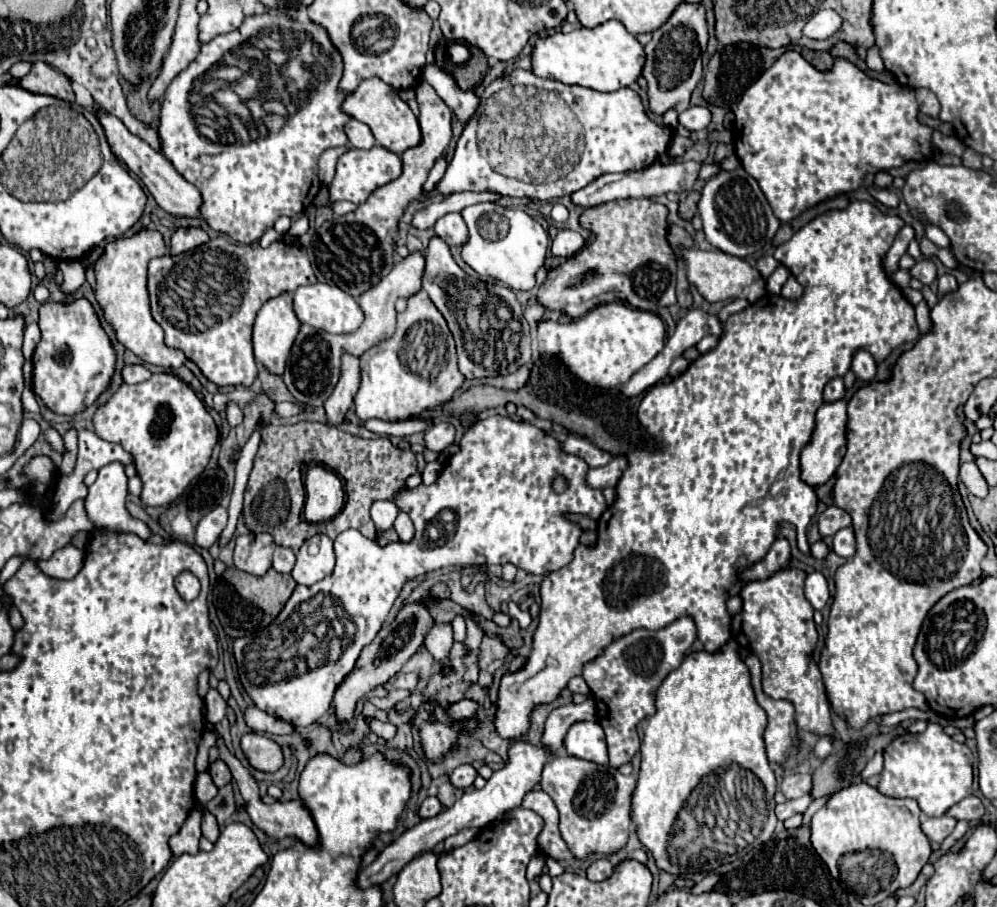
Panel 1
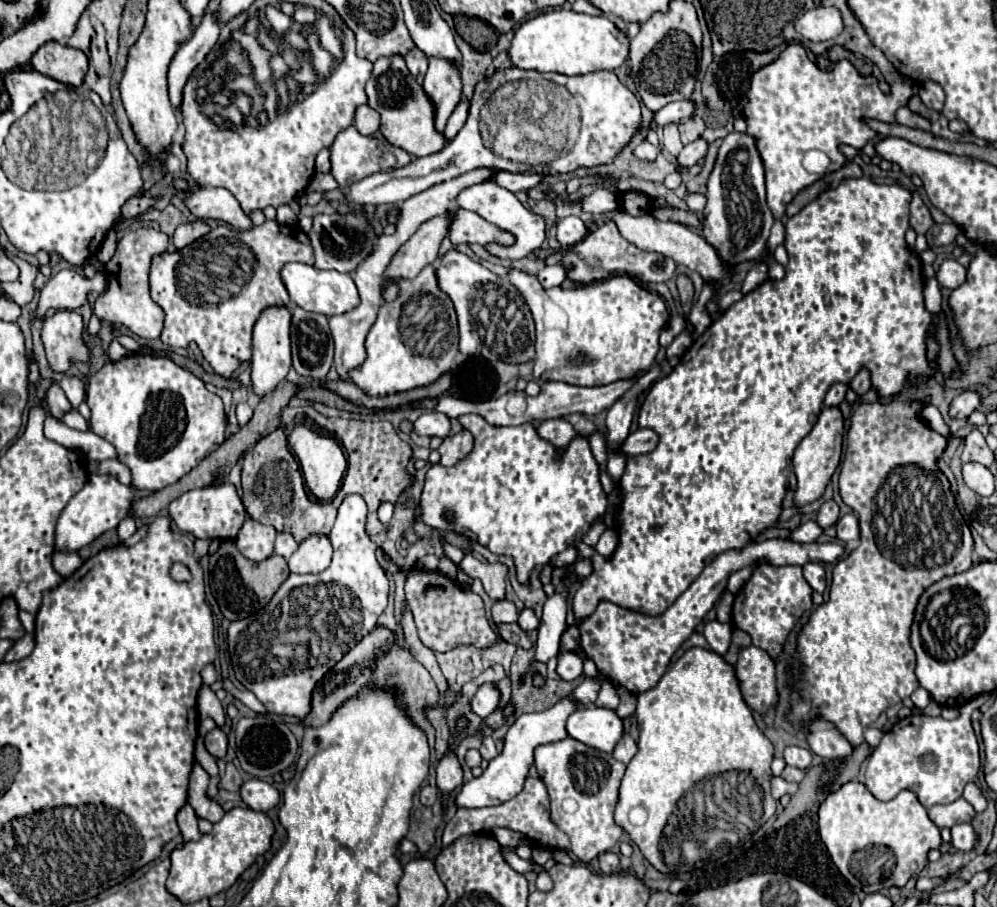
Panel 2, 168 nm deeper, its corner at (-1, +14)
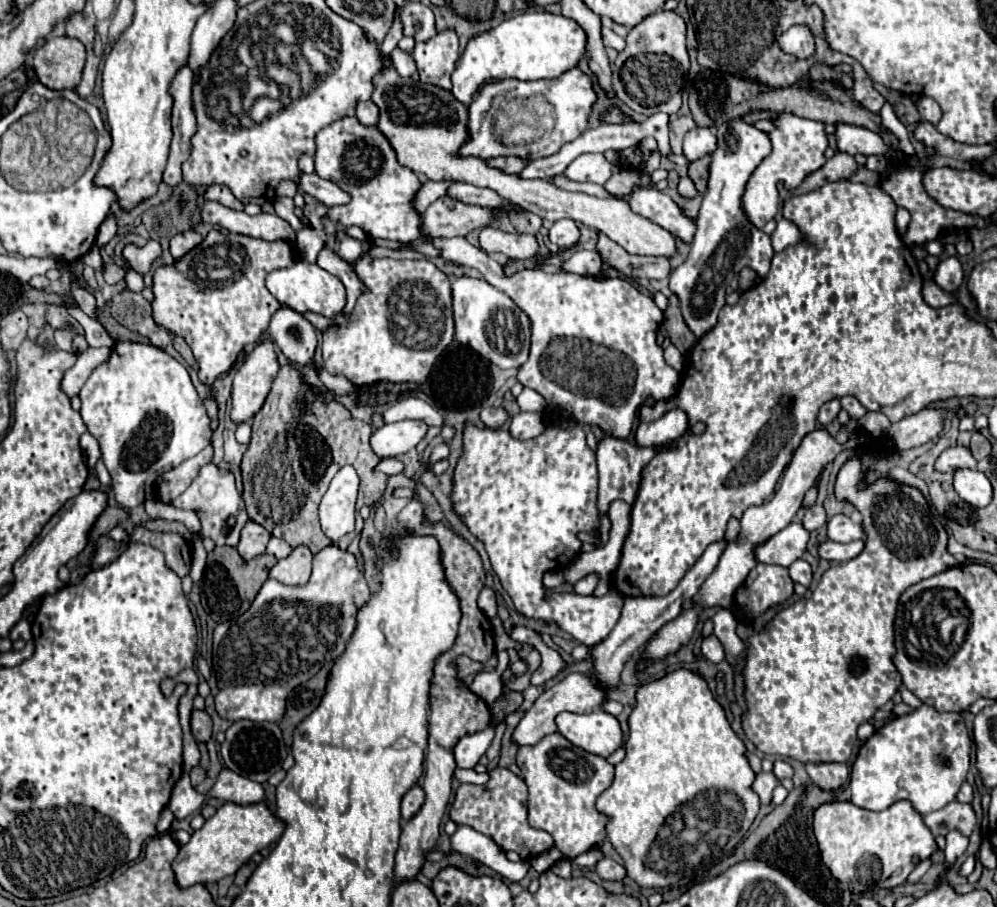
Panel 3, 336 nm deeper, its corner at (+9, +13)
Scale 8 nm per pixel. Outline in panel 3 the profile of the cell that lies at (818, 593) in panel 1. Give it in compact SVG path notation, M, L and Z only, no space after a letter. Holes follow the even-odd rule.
M798 559L788 569L790 569L790 577L792 577L794 583L802 583L804 587L810 587L810 583L812 583L812 569L810 569L810 565L806 561Z

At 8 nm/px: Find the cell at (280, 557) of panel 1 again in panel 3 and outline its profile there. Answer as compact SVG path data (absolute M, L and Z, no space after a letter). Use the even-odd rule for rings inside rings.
M272 537L272 539L268 541L268 547L266 547L266 553L268 553L268 555L274 555L276 559L288 557L290 551L292 551L292 547L290 547L284 539L278 539L278 537Z

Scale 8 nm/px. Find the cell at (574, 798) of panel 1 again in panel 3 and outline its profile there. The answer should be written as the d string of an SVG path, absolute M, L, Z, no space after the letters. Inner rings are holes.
M552 733L544 737L538 745L528 745L528 747L518 747L516 763L524 775L524 781L528 785L528 821L536 829L548 831L556 847L566 855L566 857L576 857L584 851L590 851L598 843L606 839L606 821L608 817L596 811L596 799L598 795L610 787L614 779L614 767L600 755L592 755L576 745L572 745L568 739L564 739L560 733Z

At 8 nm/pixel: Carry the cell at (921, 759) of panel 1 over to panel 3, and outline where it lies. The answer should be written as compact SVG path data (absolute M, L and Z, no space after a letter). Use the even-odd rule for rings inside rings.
M922 705L910 715L888 721L860 747L860 753L858 753L858 757L852 765L852 773L850 773L850 789L852 789L850 801L862 809L882 811L882 809L890 807L894 801L908 799L920 815L926 815L930 811L942 809L944 805L948 805L956 799L956 793L958 793L960 785L966 781L969 768L970 737L962 715L960 713L940 713L930 705Z

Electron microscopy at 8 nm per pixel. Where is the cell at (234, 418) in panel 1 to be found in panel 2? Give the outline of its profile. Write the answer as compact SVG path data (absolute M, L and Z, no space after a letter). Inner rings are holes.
M240 402L240 404L236 406L236 416L238 416L238 422L240 422L240 426L246 426L246 424L250 422L250 418L252 418L252 412L254 412L254 408L252 408L248 402Z

